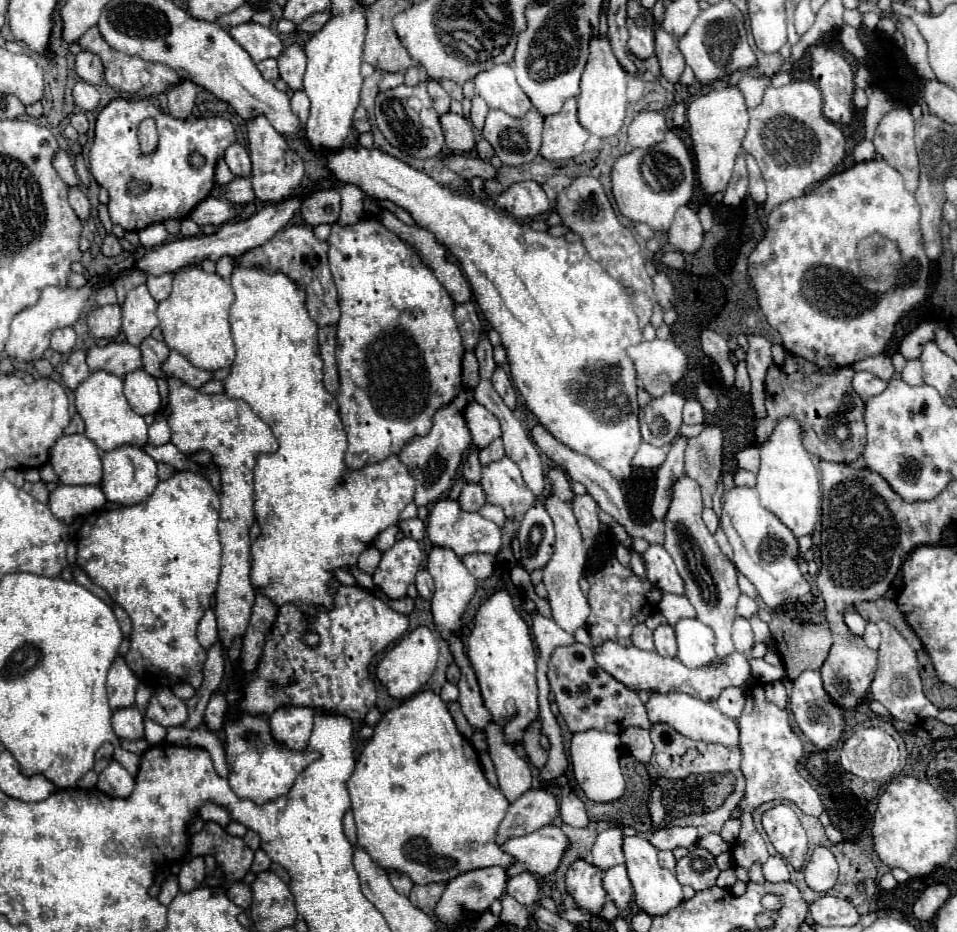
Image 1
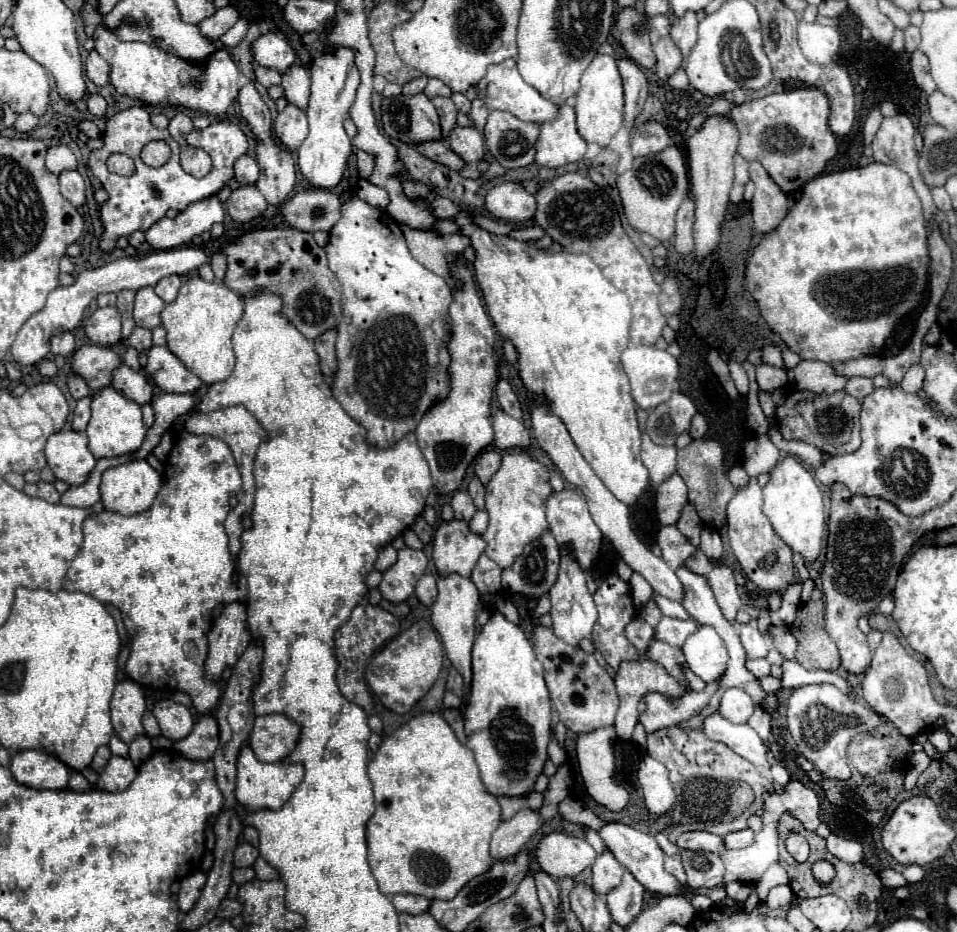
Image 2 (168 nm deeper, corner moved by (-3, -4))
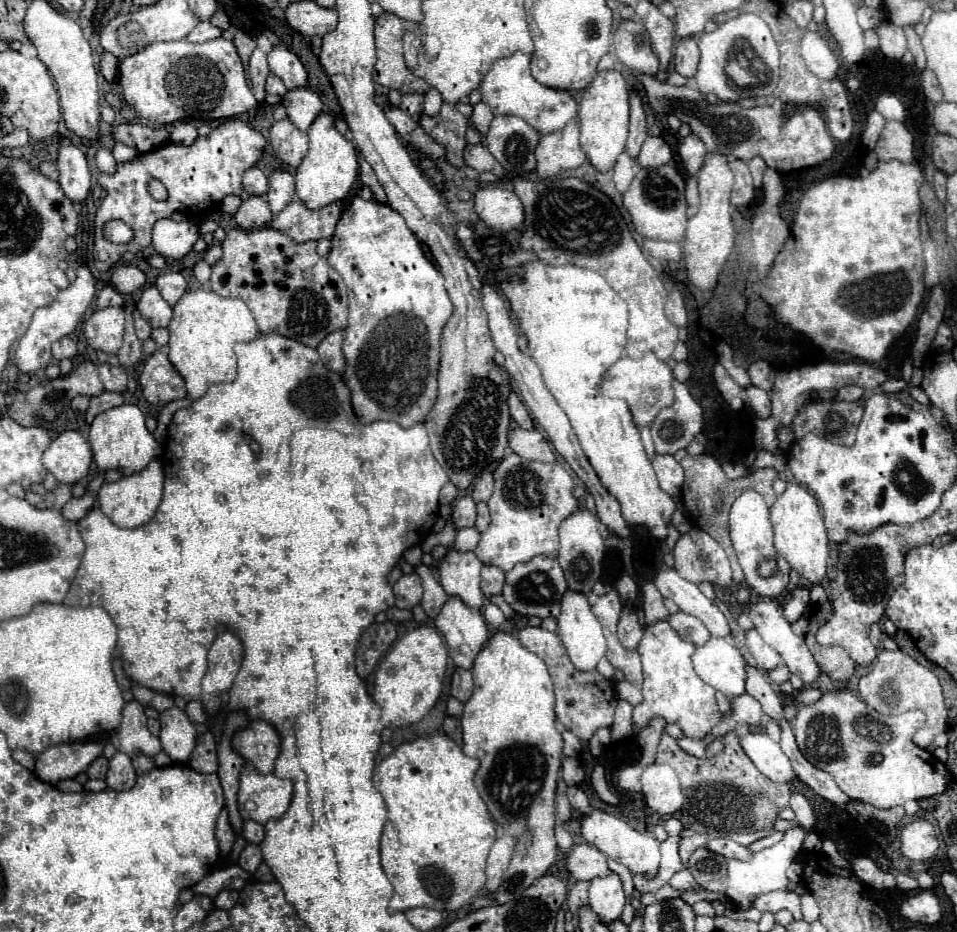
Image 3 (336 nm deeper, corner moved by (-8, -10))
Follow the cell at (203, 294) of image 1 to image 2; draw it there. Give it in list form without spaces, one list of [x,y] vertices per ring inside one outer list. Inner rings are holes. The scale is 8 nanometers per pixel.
[[[200,276],[186,280],[174,302],[162,310],[162,326],[168,336],[168,350],[204,384],[226,380],[234,370],[234,352],[230,336],[244,314],[242,298],[222,282],[204,282]]]

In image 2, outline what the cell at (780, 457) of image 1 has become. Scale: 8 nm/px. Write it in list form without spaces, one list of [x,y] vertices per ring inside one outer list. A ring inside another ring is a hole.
[[[786,456],[772,468],[770,476],[772,480],[764,486],[762,512],[768,516],[774,532],[792,548],[792,552],[800,554],[806,564],[816,562],[826,530],[826,510],[822,490],[818,488],[814,474],[806,466],[802,466],[794,456]]]

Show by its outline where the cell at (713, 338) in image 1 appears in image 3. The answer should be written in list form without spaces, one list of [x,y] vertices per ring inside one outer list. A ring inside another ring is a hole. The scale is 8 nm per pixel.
[[[715,364],[713,376],[715,376],[715,384],[717,384],[721,396],[725,398],[725,402],[733,410],[741,410],[743,408],[743,400],[741,400],[741,394],[739,394],[739,386],[731,380],[731,376],[727,374],[727,370],[721,364]]]

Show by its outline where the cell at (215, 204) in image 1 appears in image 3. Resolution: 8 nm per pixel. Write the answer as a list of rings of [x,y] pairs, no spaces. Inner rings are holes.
[[[161,220],[153,226],[153,248],[167,258],[183,258],[193,250],[193,244],[201,236],[199,230],[199,224],[191,220]]]

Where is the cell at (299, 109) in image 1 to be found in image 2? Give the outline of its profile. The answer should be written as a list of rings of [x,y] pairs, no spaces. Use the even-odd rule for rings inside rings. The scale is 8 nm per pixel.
[[[288,104],[278,116],[274,118],[274,134],[290,152],[298,150],[298,146],[308,136],[308,120],[306,112],[294,104]]]

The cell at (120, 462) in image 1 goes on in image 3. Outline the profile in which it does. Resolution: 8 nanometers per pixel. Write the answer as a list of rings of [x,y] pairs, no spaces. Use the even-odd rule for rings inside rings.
[[[151,460],[149,466],[143,468],[141,472],[125,476],[117,482],[105,482],[99,490],[97,500],[99,500],[101,510],[111,518],[113,524],[121,528],[137,528],[153,518],[161,502],[161,494],[163,494],[163,468],[159,460]]]

